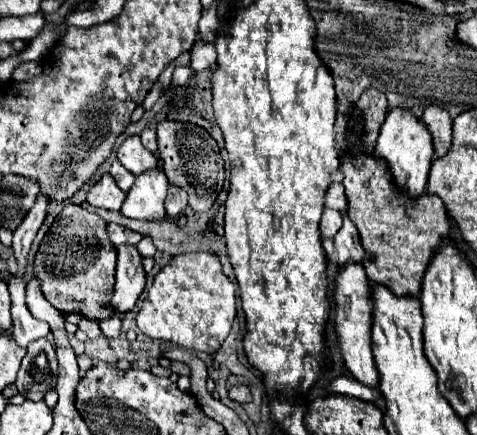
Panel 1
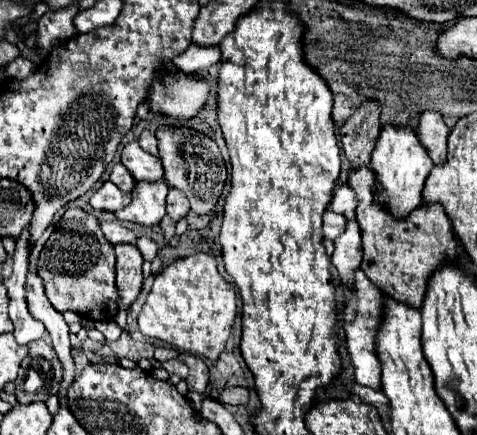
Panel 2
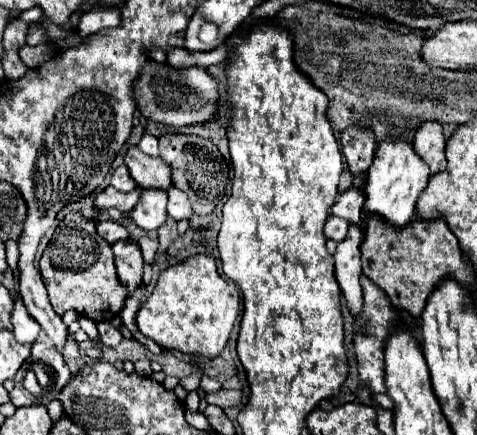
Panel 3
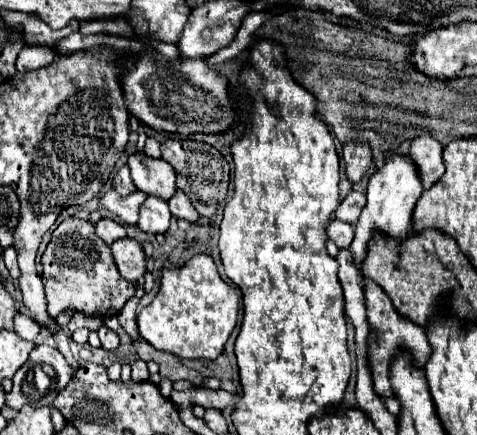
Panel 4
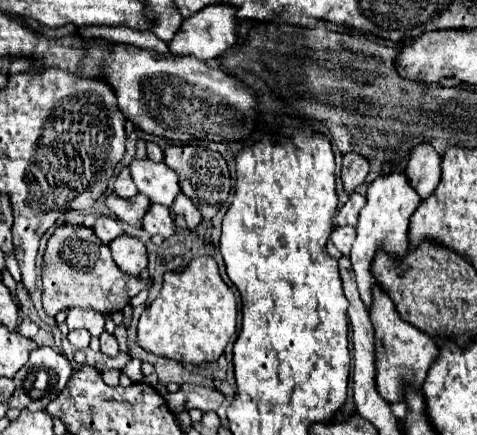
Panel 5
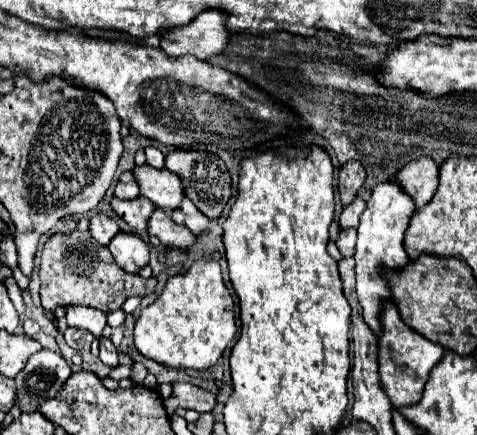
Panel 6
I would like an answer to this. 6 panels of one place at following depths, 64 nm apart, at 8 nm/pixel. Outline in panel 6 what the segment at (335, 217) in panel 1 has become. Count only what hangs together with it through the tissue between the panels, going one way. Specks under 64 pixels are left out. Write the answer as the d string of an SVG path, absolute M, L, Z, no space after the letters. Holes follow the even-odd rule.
M352 228L340 230L340 236L338 236L336 246L338 246L338 250L342 252L342 256L344 256L344 258L354 256L354 246L356 246L356 230L352 230Z

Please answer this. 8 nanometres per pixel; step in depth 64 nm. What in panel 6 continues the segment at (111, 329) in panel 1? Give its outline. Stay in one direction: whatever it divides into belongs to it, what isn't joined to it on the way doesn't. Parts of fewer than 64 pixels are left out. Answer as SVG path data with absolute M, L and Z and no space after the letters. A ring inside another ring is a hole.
M108 338L100 340L100 360L102 360L102 364L106 364L110 368L118 366L118 350L114 348L114 344Z

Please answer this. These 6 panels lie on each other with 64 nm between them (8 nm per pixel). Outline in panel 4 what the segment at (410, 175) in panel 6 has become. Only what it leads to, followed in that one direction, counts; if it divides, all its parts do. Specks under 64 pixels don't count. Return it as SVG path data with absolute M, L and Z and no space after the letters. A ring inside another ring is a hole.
M430 132L418 136L410 146L412 162L418 168L418 176L422 180L422 188L428 190L432 184L436 184L444 174L444 162L442 162L442 146L434 140Z

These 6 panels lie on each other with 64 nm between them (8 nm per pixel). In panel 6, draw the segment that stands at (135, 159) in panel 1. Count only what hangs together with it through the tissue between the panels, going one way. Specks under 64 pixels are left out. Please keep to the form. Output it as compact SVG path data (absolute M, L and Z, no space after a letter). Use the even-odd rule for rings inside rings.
M136 166L134 176L142 194L150 202L154 202L156 208L162 208L162 210L180 208L180 202L184 198L184 186L176 174L168 172L166 168L154 170L148 166Z

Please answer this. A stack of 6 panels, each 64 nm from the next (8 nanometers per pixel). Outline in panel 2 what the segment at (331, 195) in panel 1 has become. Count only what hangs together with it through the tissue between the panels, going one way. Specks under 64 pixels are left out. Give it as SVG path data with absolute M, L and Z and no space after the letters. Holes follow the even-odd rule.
M336 186L334 198L330 202L330 210L346 216L348 220L354 220L356 218L356 202L358 202L358 198L350 186Z

